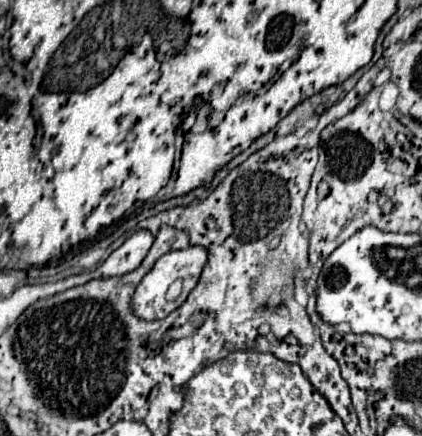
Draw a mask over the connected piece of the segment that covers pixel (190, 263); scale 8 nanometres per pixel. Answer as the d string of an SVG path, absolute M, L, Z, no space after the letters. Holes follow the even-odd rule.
M188 247L188 249L180 249L180 251L168 251L166 255L162 255L156 265L144 275L144 279L136 285L134 295L132 295L132 311L136 317L144 319L144 321L154 321L154 319L164 319L166 315L170 315L174 309L178 309L188 293L194 289L194 285L198 283L198 277L202 273L202 265L206 265L206 249L202 247ZM176 279L182 279L182 293L178 295L178 299L174 301L164 301L164 293L168 289L168 285Z

